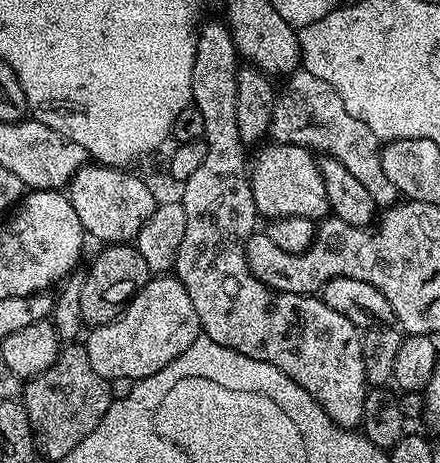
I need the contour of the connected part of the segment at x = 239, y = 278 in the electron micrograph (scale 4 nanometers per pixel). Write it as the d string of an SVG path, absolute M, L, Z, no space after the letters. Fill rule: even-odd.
M204 20L200 24L195 38L197 39L197 55L193 59L193 79L191 80L191 99L198 111L201 111L202 118L205 119L205 131L202 140L207 144L201 167L189 176L189 179L182 182L181 200L185 207L185 239L181 239L181 251L177 251L177 259L175 260L174 276L179 278L179 282L185 287L185 291L189 291L189 299L193 299L193 311L197 311L197 319L199 320L200 330L209 339L213 339L213 343L221 343L221 347L229 347L233 351L237 351L241 355L249 355L249 359L261 359L261 363L273 363L273 367L277 367L277 371L285 371L285 375L289 375L289 379L293 379L293 383L297 383L301 387L305 387L305 391L309 391L309 395L313 395L313 399L317 399L317 403L329 415L329 419L333 419L333 423L337 423L342 429L358 430L363 424L363 412L365 411L365 399L367 398L367 390L369 388L365 375L365 366L362 363L362 336L360 326L354 325L349 319L345 319L345 315L340 315L337 311L333 311L333 307L329 307L322 299L315 295L306 293L279 293L275 289L270 289L265 283L261 283L261 279L257 279L253 275L253 271L247 262L247 241L251 234L256 232L257 214L254 205L253 191L248 177L249 172L249 153L243 149L245 143L241 139L241 131L237 131L237 79L236 73L241 68L241 58L239 52L235 50L235 44L231 38L231 31L227 28L222 20L207 21Z

